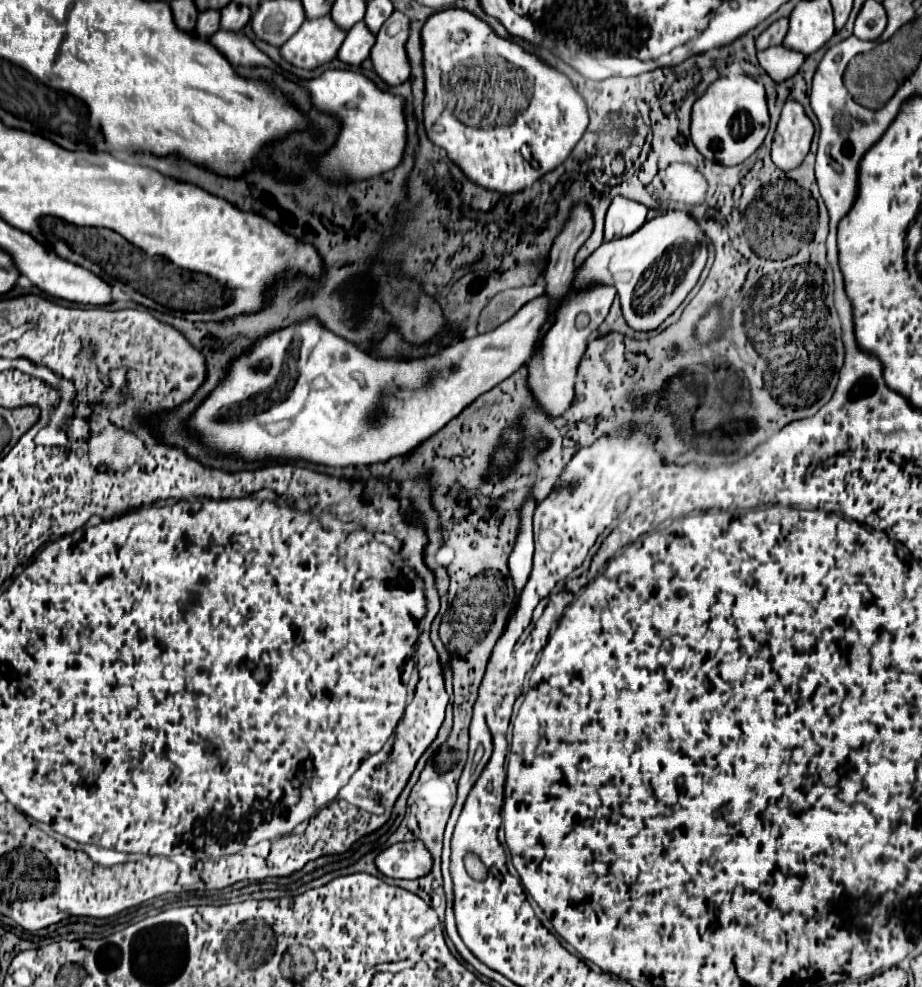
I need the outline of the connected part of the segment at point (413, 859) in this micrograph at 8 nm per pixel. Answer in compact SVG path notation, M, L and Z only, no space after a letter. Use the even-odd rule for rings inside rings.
M420 840L396 842L374 858L376 868L388 878L418 878L432 868L432 856Z

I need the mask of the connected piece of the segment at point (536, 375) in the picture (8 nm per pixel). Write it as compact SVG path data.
M600 286L596 290L586 290L582 294L572 296L572 300L568 300L560 308L554 326L546 332L542 344L536 348L536 354L532 354L532 358L528 362L526 386L528 386L536 406L540 410L544 410L546 416L558 418L572 406L574 378L578 372L578 364L588 348L590 336L598 330L598 326L608 316L614 296L616 296L616 288L610 288L610 286Z

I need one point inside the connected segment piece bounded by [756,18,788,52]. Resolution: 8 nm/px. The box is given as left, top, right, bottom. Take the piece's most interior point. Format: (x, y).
(774, 35)

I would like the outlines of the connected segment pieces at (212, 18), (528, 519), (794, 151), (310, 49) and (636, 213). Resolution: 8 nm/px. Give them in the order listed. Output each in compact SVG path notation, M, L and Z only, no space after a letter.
M216 10L200 12L198 20L196 20L196 34L202 38L208 38L210 34L216 32L218 22L220 22L220 12L216 12Z
M528 500L526 506L522 508L522 530L518 534L516 546L510 554L510 570L512 570L512 578L516 582L516 598L524 586L524 582L528 580L530 568L532 568L532 554L534 554L534 540L532 540L532 512L534 512L534 502Z
M788 100L782 108L778 128L772 142L772 162L780 170L794 170L806 158L814 126L806 116L804 108L796 100Z
M322 16L306 20L300 30L280 46L280 54L296 68L314 70L336 56L344 38L346 32L338 30L332 18Z
M614 198L608 212L606 212L606 226L604 226L604 240L616 240L634 234L644 226L648 208L628 198Z

